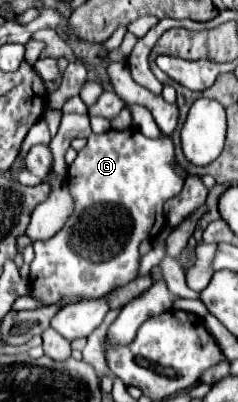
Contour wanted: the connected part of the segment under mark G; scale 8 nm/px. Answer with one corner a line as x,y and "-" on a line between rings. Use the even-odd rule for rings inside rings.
137,128
91,134
85,148
77,152
75,162
69,166
67,180
77,204
75,216
71,216
65,228
53,238
33,242
33,248
37,250
35,260
31,262
33,298
43,304
57,304
57,296
91,300
135,280
139,276
139,244
155,238
165,228
163,204
171,196
177,196
185,184
179,170
183,170
183,166
175,156
173,140
165,134
155,140
145,138

